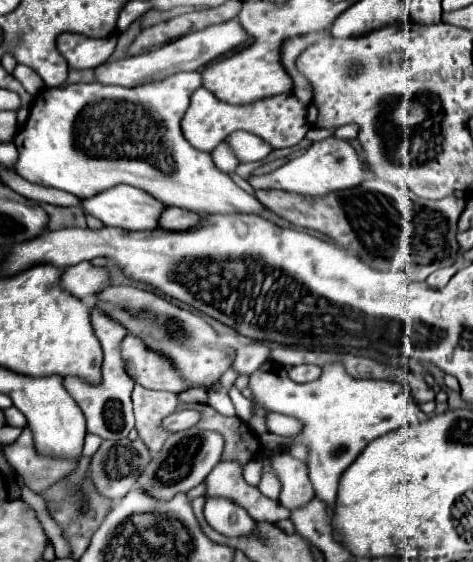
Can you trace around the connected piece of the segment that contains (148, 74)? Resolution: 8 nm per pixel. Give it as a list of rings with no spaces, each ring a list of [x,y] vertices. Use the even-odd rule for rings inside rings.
[[[228,20],[224,24],[216,24],[216,26],[208,26],[204,32],[194,32],[188,36],[182,36],[170,44],[164,44],[156,50],[144,52],[140,56],[130,56],[130,58],[122,58],[122,60],[108,60],[100,66],[94,68],[96,74],[96,82],[100,84],[116,84],[116,86],[140,86],[146,82],[156,82],[156,80],[164,80],[164,76],[176,74],[176,72],[194,72],[200,70],[202,66],[206,66],[210,60],[216,60],[220,56],[224,56],[226,52],[234,50],[236,46],[240,46],[246,40],[246,32],[240,28],[240,22]]]

